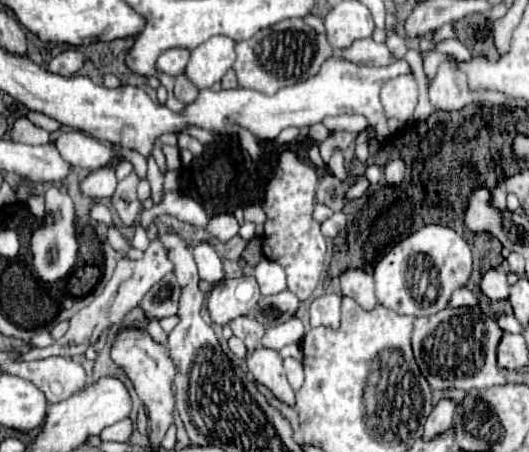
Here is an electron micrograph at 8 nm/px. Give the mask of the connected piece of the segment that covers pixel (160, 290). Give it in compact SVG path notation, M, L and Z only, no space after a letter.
M167 274L161 282L157 282L141 300L141 310L145 312L145 320L161 320L165 316L177 314L181 288L177 284L175 274Z

